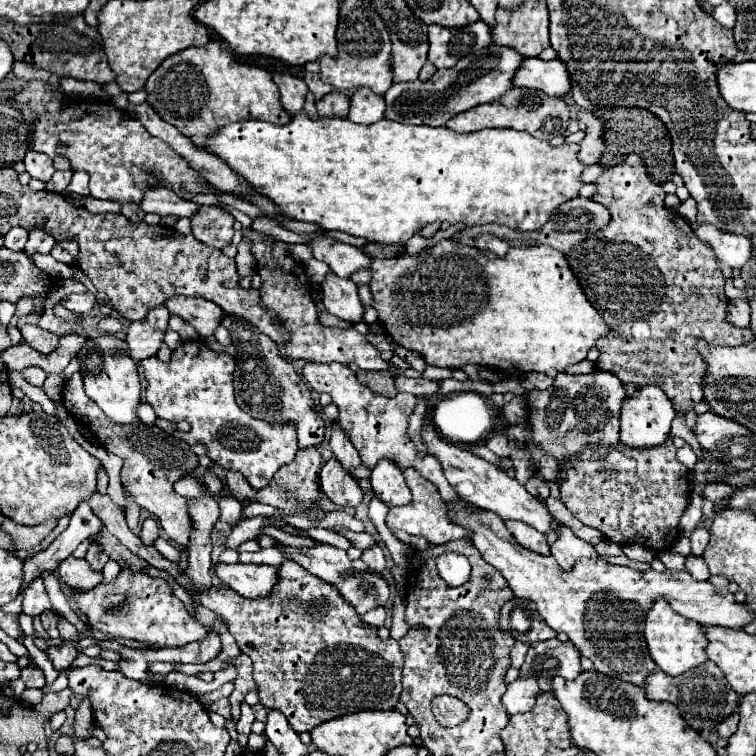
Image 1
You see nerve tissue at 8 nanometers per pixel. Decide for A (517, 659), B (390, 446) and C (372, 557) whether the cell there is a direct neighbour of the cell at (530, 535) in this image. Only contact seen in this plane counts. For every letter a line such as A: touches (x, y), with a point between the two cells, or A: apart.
A: apart
B: apart
C: apart

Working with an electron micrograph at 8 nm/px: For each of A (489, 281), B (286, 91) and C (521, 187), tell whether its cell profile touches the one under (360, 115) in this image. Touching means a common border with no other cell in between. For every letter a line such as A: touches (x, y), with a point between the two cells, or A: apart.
A: apart
B: apart
C: touches (364, 124)

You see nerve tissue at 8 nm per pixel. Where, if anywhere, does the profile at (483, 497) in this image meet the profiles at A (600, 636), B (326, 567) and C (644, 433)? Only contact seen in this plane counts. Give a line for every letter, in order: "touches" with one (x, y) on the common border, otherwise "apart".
A: touches (494, 513)
B: apart
C: apart

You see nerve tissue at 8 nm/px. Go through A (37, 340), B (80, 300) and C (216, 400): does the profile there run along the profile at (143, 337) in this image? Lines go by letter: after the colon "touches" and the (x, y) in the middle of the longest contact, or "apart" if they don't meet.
A: apart
B: apart
C: touches (147, 357)

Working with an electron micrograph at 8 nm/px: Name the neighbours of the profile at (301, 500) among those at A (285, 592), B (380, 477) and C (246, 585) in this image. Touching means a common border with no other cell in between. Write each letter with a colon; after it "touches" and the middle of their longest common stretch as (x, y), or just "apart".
A: apart
B: apart
C: apart

